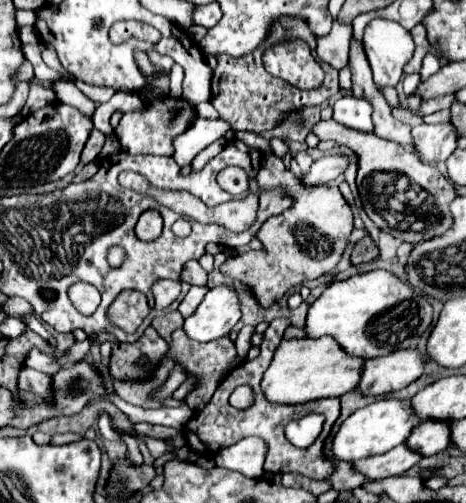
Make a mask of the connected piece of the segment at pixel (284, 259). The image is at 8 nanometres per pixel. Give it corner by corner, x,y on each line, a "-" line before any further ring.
269,154
265,158
257,180
263,184
263,188
273,188
275,184
291,188
295,206
263,222
263,226
255,234
255,238
263,244
263,250
247,250
243,254
231,256
221,266
221,272
249,284
259,304
263,308
269,308
279,302
289,288
305,280
315,280
337,266
353,230
353,212
335,184
307,188
275,154

